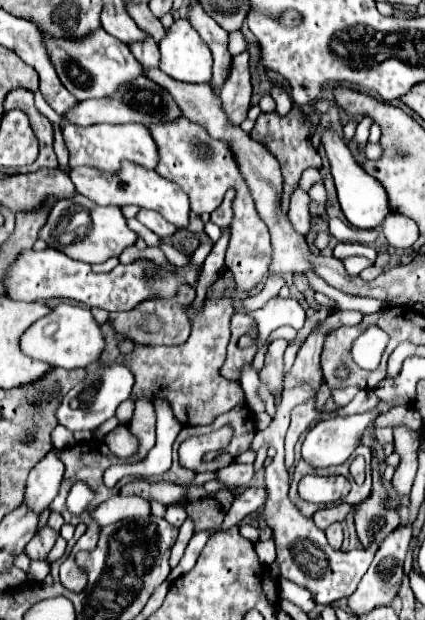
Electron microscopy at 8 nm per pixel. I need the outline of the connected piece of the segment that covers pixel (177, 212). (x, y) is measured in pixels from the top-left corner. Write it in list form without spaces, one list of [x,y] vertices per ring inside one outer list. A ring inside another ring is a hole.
[[[123,163],[123,169],[119,171],[119,175],[107,175],[93,167],[75,167],[75,169],[71,169],[69,177],[71,177],[75,189],[81,195],[95,201],[97,205],[119,205],[119,207],[137,205],[137,207],[153,209],[153,211],[161,213],[169,223],[177,225],[179,231],[189,227],[189,197],[183,193],[183,189],[179,189],[179,185],[163,179],[155,171],[147,171],[133,163]],[[107,183],[115,183],[115,185],[107,185]]]

